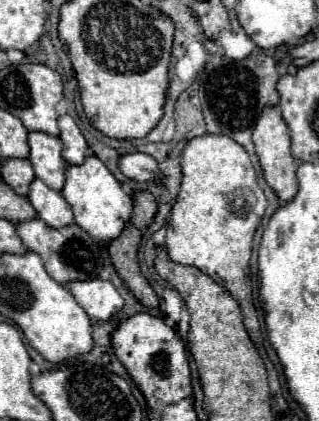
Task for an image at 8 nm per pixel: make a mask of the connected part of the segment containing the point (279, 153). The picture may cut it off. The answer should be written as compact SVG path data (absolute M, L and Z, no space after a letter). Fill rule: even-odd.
M264 107L256 127L254 127L254 135L252 135L254 147L256 147L256 155L260 161L260 167L264 171L264 179L266 183L274 189L274 193L286 203L290 201L296 193L298 193L298 179L296 179L296 163L294 157L290 155L290 133L288 127L284 123L284 119L280 117L276 107Z

